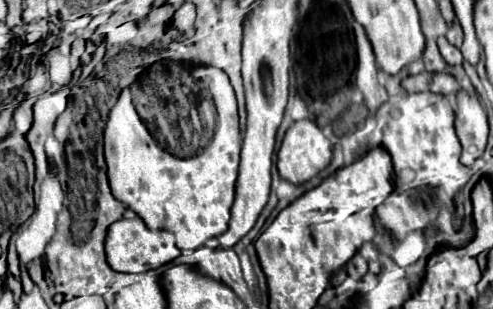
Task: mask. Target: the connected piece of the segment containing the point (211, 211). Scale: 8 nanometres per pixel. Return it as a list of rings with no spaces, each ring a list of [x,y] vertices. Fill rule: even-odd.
[[[195,67],[193,75],[207,85],[217,105],[215,135],[201,153],[195,155],[191,147],[193,139],[187,133],[185,145],[181,145],[181,159],[163,149],[139,119],[131,89],[123,89],[105,125],[105,159],[109,163],[113,197],[133,209],[149,229],[171,231],[181,251],[195,251],[211,237],[227,231],[241,151],[237,99],[227,75],[215,67]]]

